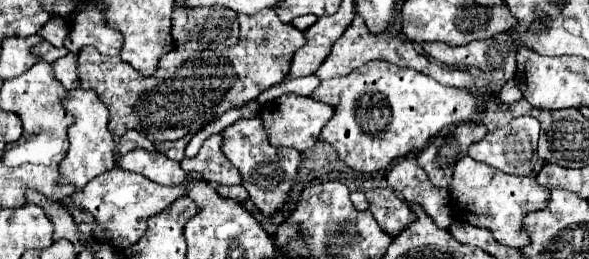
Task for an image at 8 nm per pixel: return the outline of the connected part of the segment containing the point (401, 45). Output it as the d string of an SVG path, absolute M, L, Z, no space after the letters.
M355 16L355 20L351 22L351 26L347 28L347 32L333 44L329 58L317 70L317 78L319 80L329 80L329 78L337 78L337 76L347 76L351 70L355 70L355 68L359 68L359 66L363 66L363 64L367 64L371 60L387 60L387 62L393 62L393 64L403 66L403 68L415 68L415 70L419 70L419 72L435 78L437 82L445 84L445 86L467 88L469 92L473 92L475 96L479 96L479 90L475 86L475 80L467 72L457 70L457 68L451 68L451 66L441 66L439 62L429 60L423 52L419 52L419 48L413 42L403 40L399 36L393 36L389 30L379 32L379 34L369 32L369 28L365 26L365 22L363 22L361 16Z

